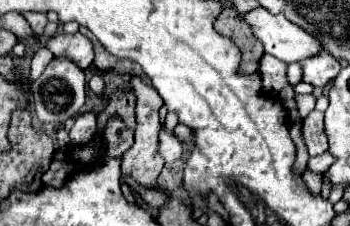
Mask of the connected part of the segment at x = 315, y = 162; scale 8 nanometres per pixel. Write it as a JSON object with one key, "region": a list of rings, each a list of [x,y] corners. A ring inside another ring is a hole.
{"region":[[[324,152],[324,154],[320,154],[320,156],[310,158],[308,168],[310,168],[310,170],[314,170],[314,172],[326,172],[326,170],[330,168],[330,164],[332,164],[332,162],[334,162],[334,156],[332,156],[330,152]]]}

